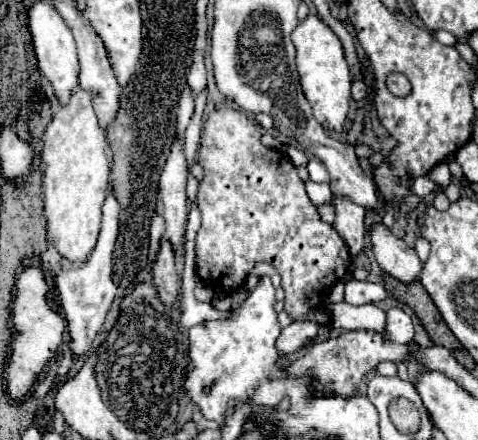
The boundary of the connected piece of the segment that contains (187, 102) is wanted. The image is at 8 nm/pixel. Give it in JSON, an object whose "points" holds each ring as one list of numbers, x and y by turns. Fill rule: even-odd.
{"points":[[187,85,179,97,179,111,177,111,177,129,179,129,179,137,183,141,183,133,185,133,185,127,189,125,191,117,195,113,195,95,191,91,191,87]]}

